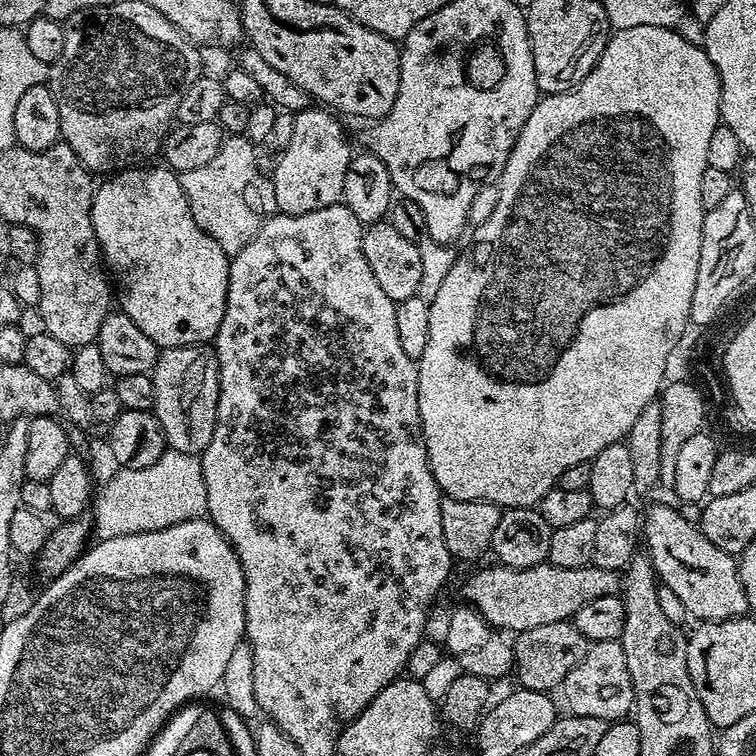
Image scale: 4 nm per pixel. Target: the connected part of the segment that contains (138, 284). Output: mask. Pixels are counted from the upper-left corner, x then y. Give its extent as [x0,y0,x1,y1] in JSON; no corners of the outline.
[92,166,230,350]

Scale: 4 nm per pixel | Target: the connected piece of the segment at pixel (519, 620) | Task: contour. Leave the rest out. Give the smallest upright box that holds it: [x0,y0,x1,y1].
[464,562,622,633]

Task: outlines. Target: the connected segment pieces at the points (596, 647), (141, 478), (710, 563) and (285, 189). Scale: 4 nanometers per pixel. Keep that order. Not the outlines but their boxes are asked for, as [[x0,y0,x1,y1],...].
[[562,640,636,722],[94,450,207,541],[642,504,749,622],[270,106,354,214]]

